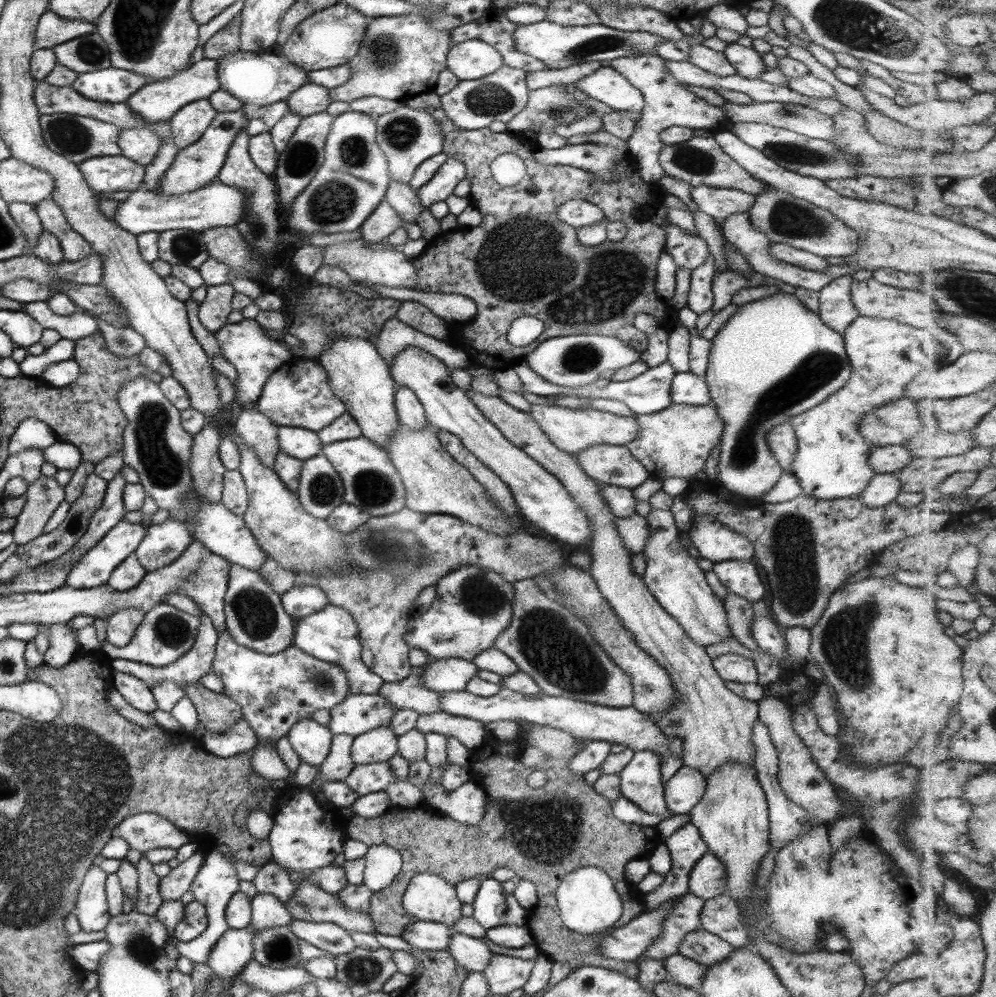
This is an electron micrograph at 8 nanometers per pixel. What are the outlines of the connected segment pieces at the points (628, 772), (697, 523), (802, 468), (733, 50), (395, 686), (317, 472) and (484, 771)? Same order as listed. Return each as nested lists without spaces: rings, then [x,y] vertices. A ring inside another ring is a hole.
[[[651,750],[634,752],[631,760],[623,767],[619,776],[619,794],[637,805],[643,812],[661,815],[665,819],[671,815],[664,800],[664,783],[660,779],[661,758]]]
[[[677,495],[673,499],[673,504],[669,508],[675,522],[675,527],[680,533],[686,533],[690,539],[689,547],[686,548],[690,557],[705,558],[709,562],[723,562],[724,560],[753,560],[753,546],[743,536],[737,532],[728,530],[719,521],[713,521],[709,517],[701,517],[701,519],[691,520],[691,511],[685,503],[685,499],[681,495]]]
[[[858,316],[843,330],[842,339],[847,361],[851,365],[851,374],[849,374],[847,382],[814,408],[792,416],[787,421],[794,433],[797,447],[795,455],[792,457],[789,474],[799,482],[803,494],[819,500],[855,499],[863,491],[867,481],[874,476],[868,466],[867,458],[875,446],[869,445],[858,436],[856,425],[860,418],[863,415],[872,414],[872,410],[876,410],[876,408],[903,397],[905,385],[919,371],[954,364],[968,351],[955,333],[951,333],[941,326],[913,328],[899,323],[899,321],[879,317]]]
[[[735,41],[727,43],[722,54],[729,64],[735,68],[735,73],[743,78],[759,79],[760,73],[765,67],[761,62],[760,54],[752,47],[744,48]]]
[[[427,658],[427,662],[421,667],[413,668],[412,672],[399,682],[383,683],[379,687],[377,694],[381,698],[387,698],[391,702],[391,708],[396,710],[415,709],[418,715],[441,711],[439,708],[439,695],[441,692],[433,692],[423,686],[423,682],[418,680],[418,672],[433,663],[435,659]]]
[[[322,454],[302,461],[296,495],[303,510],[317,519],[327,518],[327,515],[338,505],[343,503],[343,487],[337,472]]]
[[[516,722],[523,730],[517,739],[509,741],[497,741],[497,739],[486,738],[479,749],[471,752],[469,759],[469,771],[471,779],[474,780],[487,798],[487,807],[483,817],[477,825],[463,825],[448,816],[439,813],[429,805],[422,803],[415,807],[401,808],[392,806],[383,814],[373,818],[363,818],[353,815],[348,819],[347,838],[363,842],[368,847],[373,845],[385,845],[395,849],[402,856],[402,867],[392,884],[375,892],[369,898],[368,917],[375,924],[378,934],[387,936],[398,936],[406,928],[407,924],[413,923],[412,918],[402,908],[402,896],[411,881],[411,877],[418,873],[429,872],[441,878],[450,886],[465,885],[469,879],[487,878],[493,869],[505,867],[511,870],[517,878],[528,881],[534,885],[535,906],[530,910],[526,920],[534,945],[551,962],[563,962],[569,965],[570,970],[584,966],[595,966],[619,972],[632,979],[637,974],[635,962],[622,962],[603,959],[596,952],[596,944],[602,940],[605,933],[599,934],[576,934],[568,930],[562,924],[558,916],[556,906],[556,889],[560,881],[569,872],[579,867],[597,867],[603,870],[613,882],[614,890],[619,895],[622,903],[621,917],[607,930],[611,933],[613,929],[620,928],[630,922],[633,918],[640,916],[644,911],[642,905],[643,895],[635,886],[624,877],[624,868],[627,862],[633,859],[646,857],[650,851],[659,844],[663,844],[664,831],[658,827],[639,826],[639,824],[627,824],[617,820],[613,816],[611,804],[605,797],[599,795],[594,789],[587,785],[582,775],[571,773],[567,764],[571,756],[575,756],[573,749],[574,738],[555,728],[543,725],[531,725],[531,723]],[[535,746],[541,748],[541,752],[547,756],[545,761],[533,767],[525,767],[519,759],[519,748]],[[534,770],[545,773],[545,783],[539,788],[530,788],[527,785],[527,776]]]

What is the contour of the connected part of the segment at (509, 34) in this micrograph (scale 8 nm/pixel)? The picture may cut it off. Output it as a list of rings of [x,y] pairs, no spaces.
[[[489,6],[481,17],[451,29],[452,45],[464,40],[481,40],[502,57],[502,64],[525,72],[543,70],[545,66],[535,58],[520,52],[513,41],[517,25],[505,17],[505,8]]]

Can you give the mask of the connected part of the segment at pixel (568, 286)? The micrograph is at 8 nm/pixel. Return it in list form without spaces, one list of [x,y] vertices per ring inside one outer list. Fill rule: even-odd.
[[[432,91],[419,93],[406,99],[404,104],[409,108],[419,108],[431,114],[431,118],[441,126],[441,132],[443,132],[441,153],[465,165],[465,179],[471,185],[469,201],[481,213],[479,225],[471,229],[465,228],[447,234],[438,234],[427,241],[427,246],[419,256],[411,259],[411,266],[417,274],[417,282],[413,288],[429,293],[455,293],[475,303],[477,314],[471,321],[460,325],[451,324],[448,328],[449,339],[460,345],[474,364],[496,372],[523,360],[525,354],[519,354],[519,348],[510,345],[505,339],[511,321],[521,315],[535,316],[545,324],[545,330],[535,340],[535,344],[556,336],[599,334],[613,336],[621,340],[623,344],[642,353],[647,346],[647,335],[635,331],[633,324],[635,314],[645,313],[652,316],[667,332],[672,328],[676,321],[668,322],[666,318],[668,311],[672,309],[667,301],[655,294],[654,289],[656,264],[666,243],[665,230],[660,226],[655,226],[648,219],[642,220],[635,216],[635,212],[639,212],[639,209],[644,210],[647,205],[653,205],[664,196],[656,184],[643,182],[634,166],[629,166],[629,162],[625,160],[615,162],[616,180],[605,182],[605,180],[593,178],[589,172],[580,168],[539,163],[533,157],[537,144],[517,134],[507,131],[493,133],[487,127],[479,130],[457,129],[442,112],[440,96]],[[503,153],[517,155],[525,165],[525,176],[517,184],[506,186],[506,188],[500,188],[493,181],[490,173],[491,161]],[[574,199],[599,207],[604,218],[611,222],[615,220],[623,222],[626,234],[616,242],[606,240],[597,246],[581,245],[575,237],[576,228],[559,221],[555,215],[561,204]]]

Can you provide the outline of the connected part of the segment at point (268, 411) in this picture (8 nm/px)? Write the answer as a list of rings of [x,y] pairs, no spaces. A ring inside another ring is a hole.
[[[294,357],[267,377],[255,404],[256,412],[275,426],[305,428],[315,433],[346,412],[343,402],[332,394],[325,371],[317,360]]]

